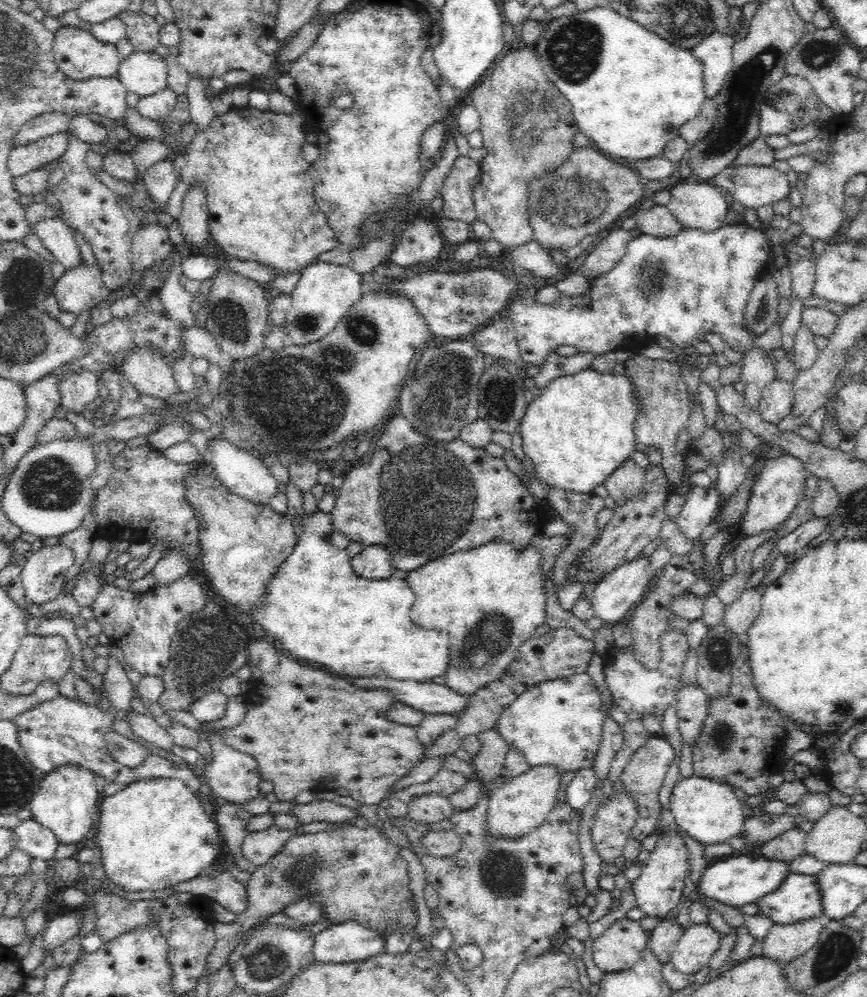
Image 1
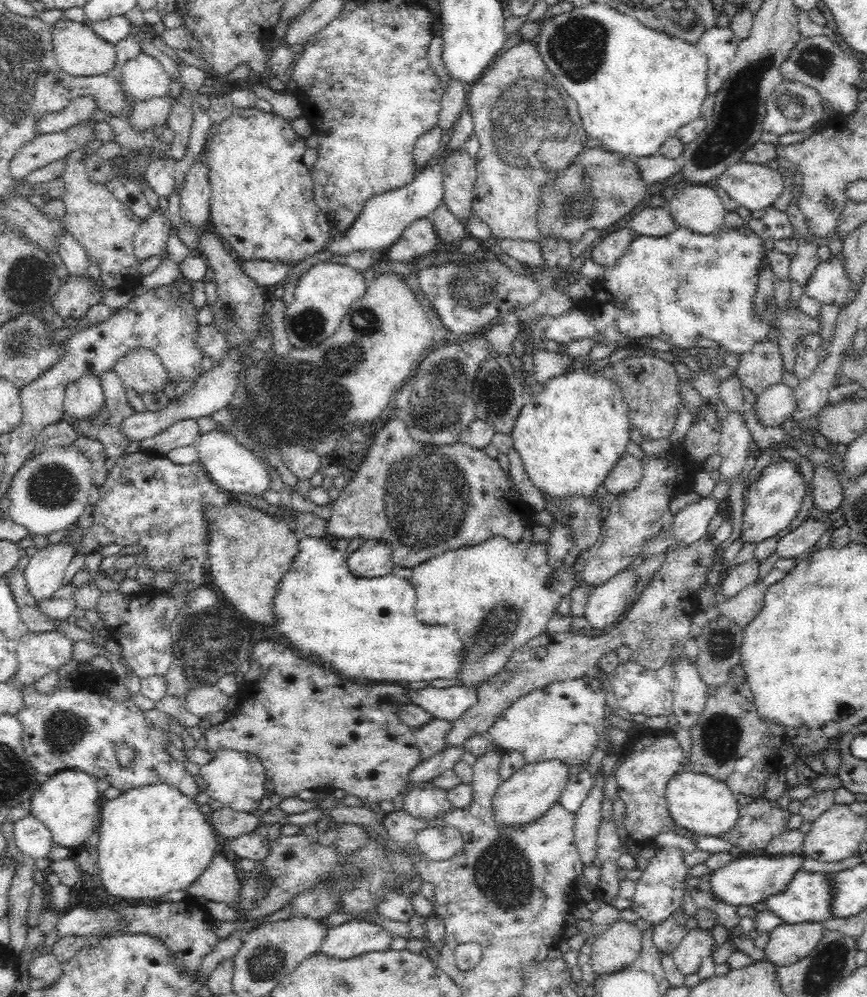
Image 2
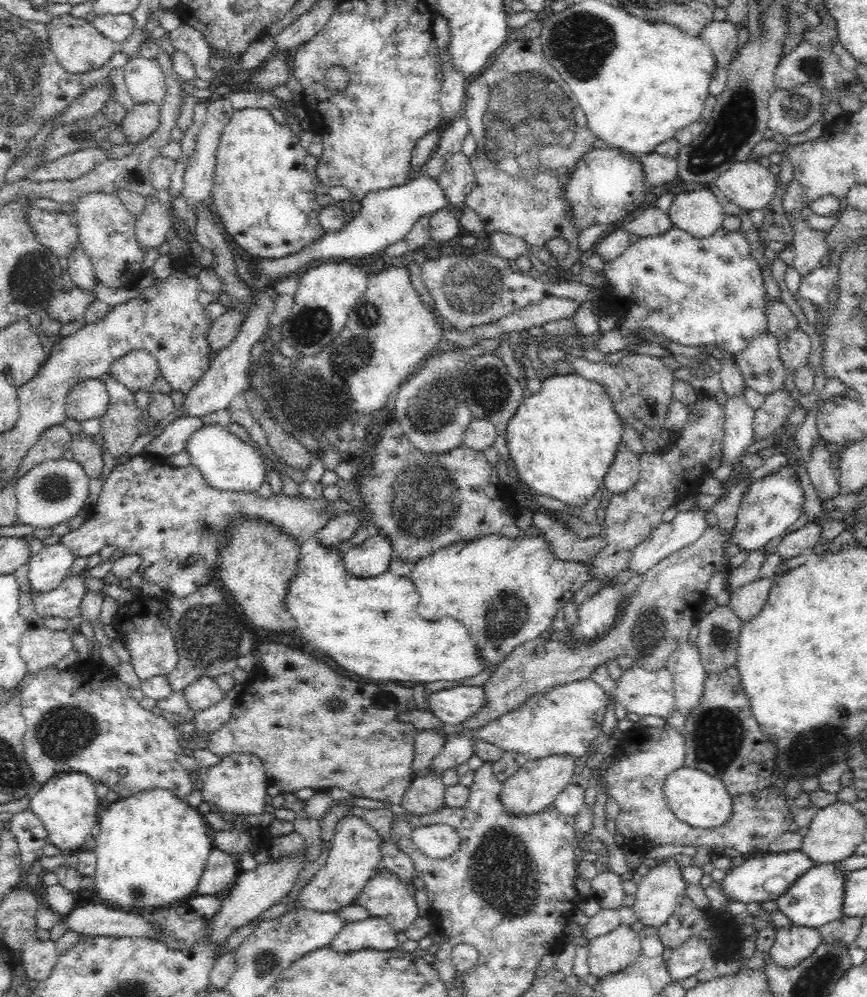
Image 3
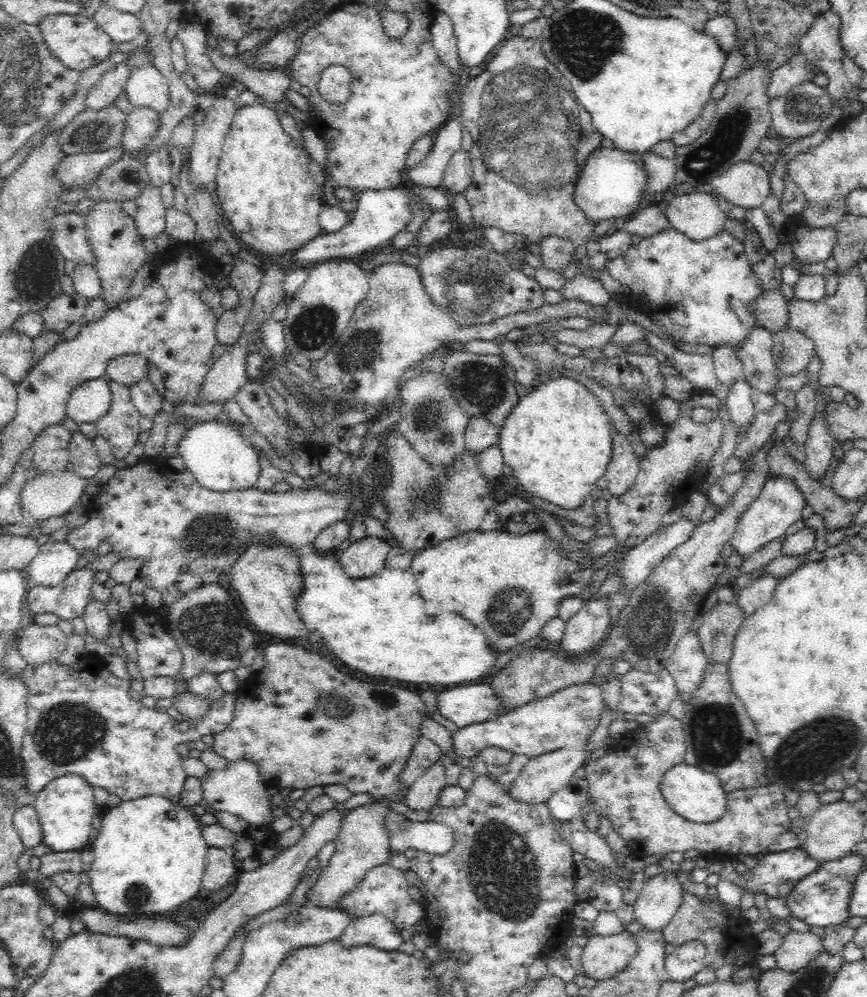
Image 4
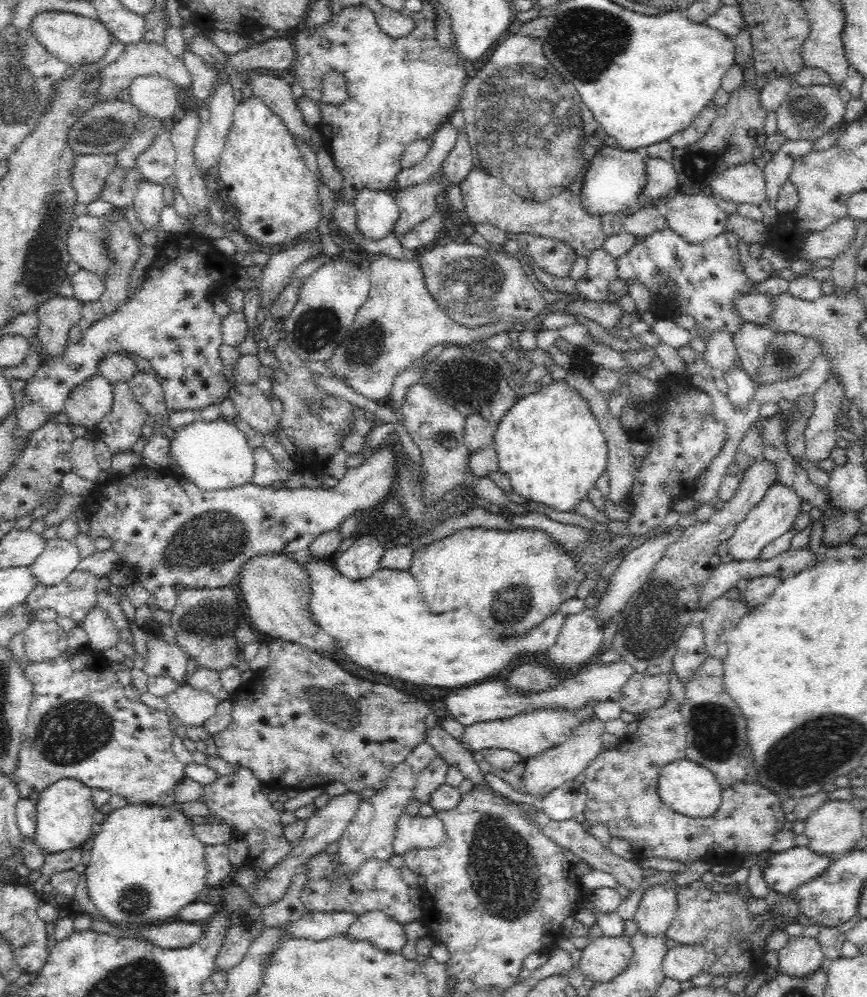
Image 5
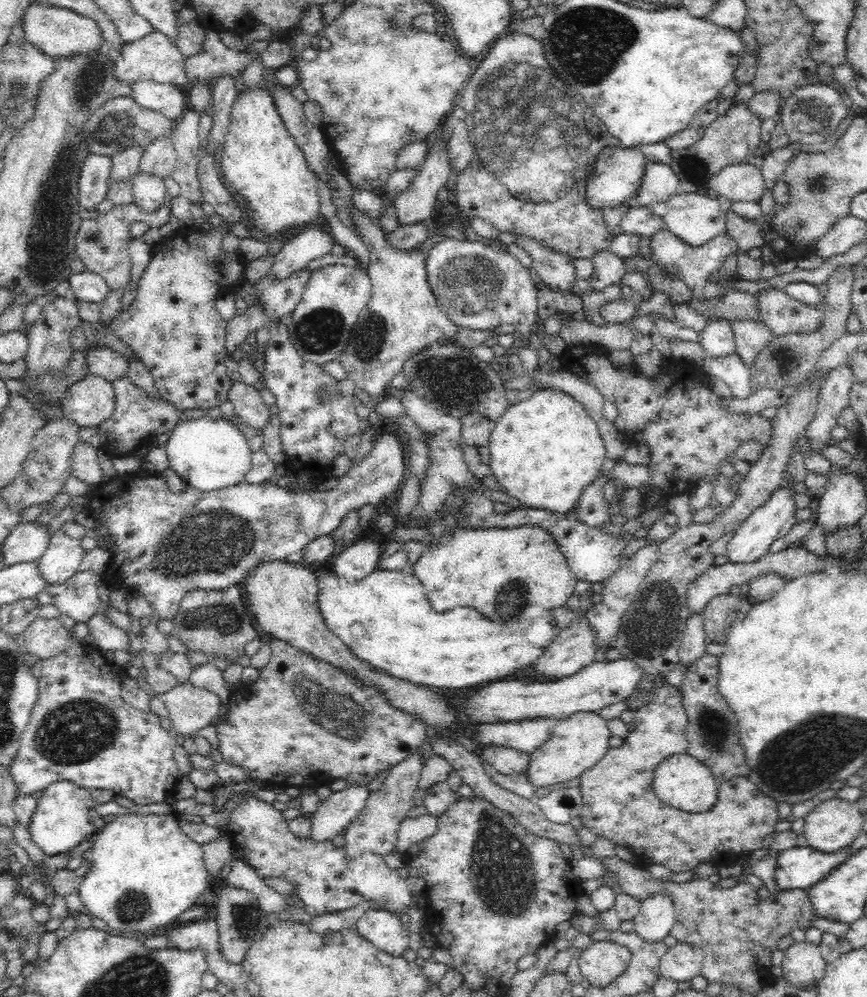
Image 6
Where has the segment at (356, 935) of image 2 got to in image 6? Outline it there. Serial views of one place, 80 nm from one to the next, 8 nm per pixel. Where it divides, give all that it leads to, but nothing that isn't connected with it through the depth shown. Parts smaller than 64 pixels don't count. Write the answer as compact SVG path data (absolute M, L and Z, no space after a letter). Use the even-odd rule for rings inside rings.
M382 907L368 909L353 929L388 955L402 957L406 948L409 948L409 928L402 925L398 915Z

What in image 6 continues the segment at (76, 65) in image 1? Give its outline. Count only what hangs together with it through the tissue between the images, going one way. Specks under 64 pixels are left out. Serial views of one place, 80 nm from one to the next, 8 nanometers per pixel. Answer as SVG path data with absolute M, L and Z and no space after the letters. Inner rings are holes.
M47 1L32 3L25 10L21 21L24 39L50 57L69 57L76 53L89 55L107 47L104 36L94 20L67 8L50 5Z

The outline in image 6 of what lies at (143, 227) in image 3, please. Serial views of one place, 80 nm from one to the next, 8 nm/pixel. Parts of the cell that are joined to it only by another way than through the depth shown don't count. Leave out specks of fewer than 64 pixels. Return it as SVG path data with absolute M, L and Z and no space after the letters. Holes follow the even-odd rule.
M138 173L131 178L133 203L142 211L152 214L163 205L167 193L162 176Z

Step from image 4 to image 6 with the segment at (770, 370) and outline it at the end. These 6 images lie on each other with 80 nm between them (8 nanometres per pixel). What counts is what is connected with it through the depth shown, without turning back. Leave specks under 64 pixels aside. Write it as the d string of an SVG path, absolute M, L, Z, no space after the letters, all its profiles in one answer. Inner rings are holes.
M744 319L731 321L735 337L735 351L749 367L754 364L756 355L764 349L775 336L762 321Z

